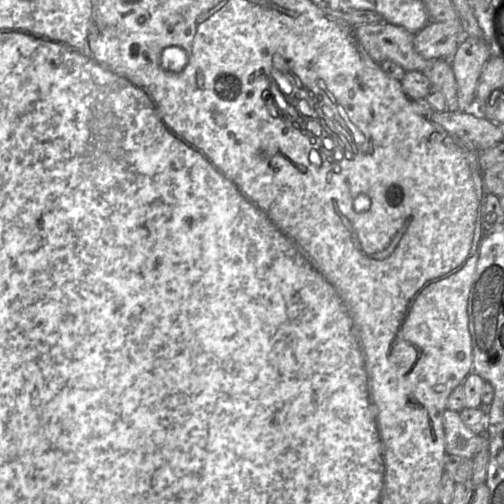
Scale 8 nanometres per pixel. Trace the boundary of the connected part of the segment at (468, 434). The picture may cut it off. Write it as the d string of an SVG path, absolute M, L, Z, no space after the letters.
M446 409L443 425L447 455L473 459L487 442L487 435L477 435L464 424L460 412Z

